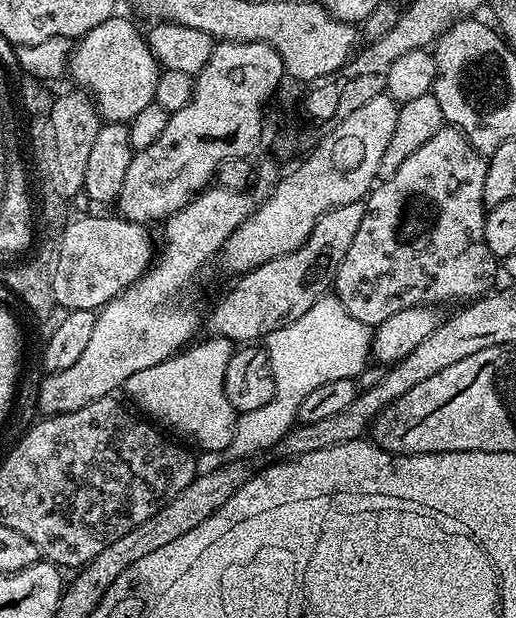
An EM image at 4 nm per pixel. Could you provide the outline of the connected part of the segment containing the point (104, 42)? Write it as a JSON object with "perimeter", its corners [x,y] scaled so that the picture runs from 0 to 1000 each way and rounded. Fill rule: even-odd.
{"perimeter":[[[223,26],[202,32],[202,39],[186,39],[178,52],[161,55],[141,70],[134,91],[132,125],[145,133],[145,141],[172,152],[192,186],[205,197],[240,197],[250,201],[264,181],[279,181],[279,175],[298,170],[302,129],[310,118],[306,95],[291,83],[289,66],[244,29]]]}

